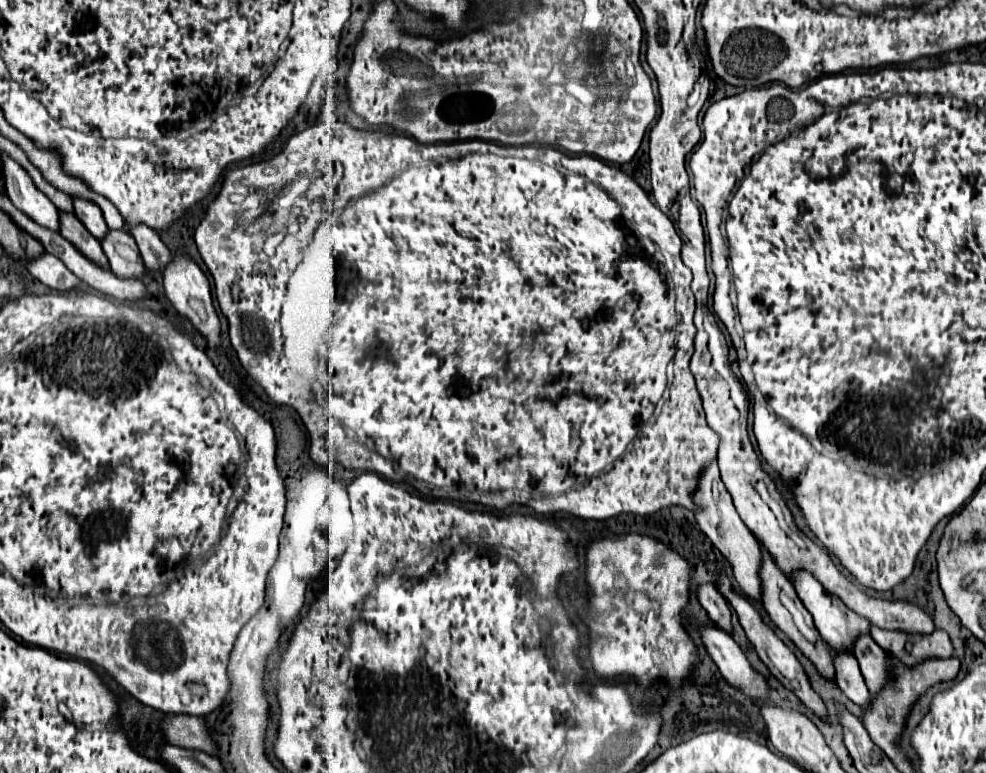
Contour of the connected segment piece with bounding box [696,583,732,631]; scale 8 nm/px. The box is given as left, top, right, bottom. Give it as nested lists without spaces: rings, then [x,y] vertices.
[[[702,583],[696,587],[696,597],[700,605],[708,611],[708,617],[724,631],[730,631],[730,605],[714,587],[714,583]]]

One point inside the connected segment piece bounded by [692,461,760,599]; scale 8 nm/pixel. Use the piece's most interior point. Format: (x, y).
(717, 517)

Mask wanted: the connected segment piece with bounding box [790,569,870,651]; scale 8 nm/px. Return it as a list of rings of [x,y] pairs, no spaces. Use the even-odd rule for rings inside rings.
[[[796,569],[792,575],[792,585],[800,597],[800,601],[804,603],[804,607],[810,611],[810,615],[814,617],[814,625],[820,631],[820,637],[832,647],[832,649],[852,649],[852,641],[854,637],[858,637],[860,633],[870,631],[870,621],[856,615],[852,609],[848,609],[836,595],[830,595],[818,579],[814,579],[812,573],[808,573],[806,569]]]

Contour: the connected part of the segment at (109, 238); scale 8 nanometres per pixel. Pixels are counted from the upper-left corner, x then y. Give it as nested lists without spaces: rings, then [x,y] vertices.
[[[110,229],[100,245],[108,257],[112,271],[122,273],[122,277],[144,275],[144,263],[138,253],[138,245],[128,231],[124,233],[124,229]]]

